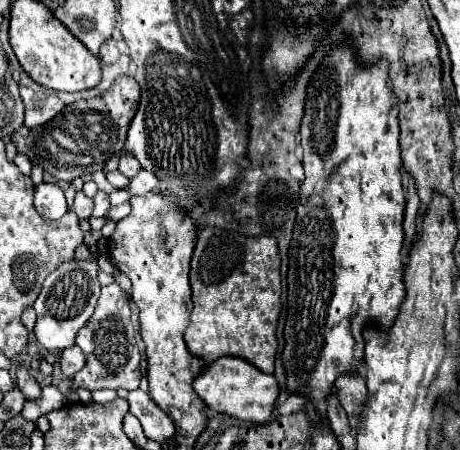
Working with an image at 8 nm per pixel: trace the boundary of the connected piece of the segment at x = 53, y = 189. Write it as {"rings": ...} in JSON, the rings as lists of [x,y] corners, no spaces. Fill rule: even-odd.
{"rings":[[[41,183],[35,187],[35,209],[45,219],[61,219],[69,207],[65,193],[57,183]]]}

